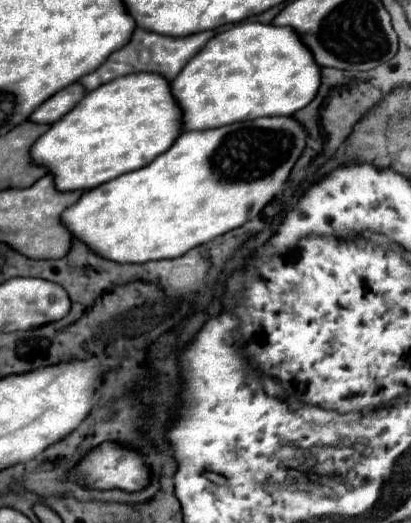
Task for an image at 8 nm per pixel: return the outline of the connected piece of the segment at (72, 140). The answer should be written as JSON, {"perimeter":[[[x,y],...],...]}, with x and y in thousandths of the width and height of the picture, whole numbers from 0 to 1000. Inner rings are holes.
{"perimeter":[[[316,140],[287,147],[209,182],[190,205],[136,231],[78,281],[92,312],[117,312],[141,358],[151,365],[224,361],[297,331],[331,327],[375,308],[375,300],[409,289],[448,254],[448,216],[414,178],[414,155],[384,140]]]}

